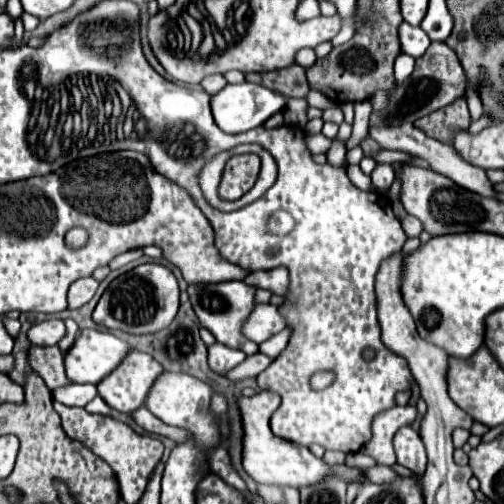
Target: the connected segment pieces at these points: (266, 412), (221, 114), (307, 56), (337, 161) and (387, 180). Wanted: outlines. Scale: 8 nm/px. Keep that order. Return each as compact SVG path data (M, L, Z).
M261 391L253 397L239 397L239 411L241 411L241 423L243 423L243 469L247 471L247 475L253 481L281 485L281 487L289 485L295 489L305 487L305 485L315 485L329 475L343 479L345 483L353 483L353 481L363 483L365 481L357 467L347 467L347 465L331 467L323 459L317 459L307 447L281 439L281 437L275 437L269 429L269 417L279 407L279 401L281 401L279 395L269 393L269 391L267 393Z
M241 83L241 85L225 85L219 93L211 97L211 113L215 123L225 133L243 133L249 129L255 129L263 125L273 113L281 111L285 107L287 99L271 89L265 89L263 85L255 83Z
M305 47L305 49L299 49L297 55L295 55L295 63L301 65L301 67L311 67L315 63L315 51L311 47Z
M333 141L331 149L327 151L327 161L329 161L329 165L333 165L333 167L347 169L347 159L345 159L345 143Z
M377 163L377 167L371 173L371 183L373 183L375 191L379 191L379 193L389 189L393 179L395 179L395 171L389 163Z

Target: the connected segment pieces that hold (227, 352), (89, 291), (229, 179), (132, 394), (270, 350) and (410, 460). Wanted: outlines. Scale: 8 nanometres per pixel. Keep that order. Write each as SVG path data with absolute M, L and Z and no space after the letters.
M213 343L209 347L209 367L217 373L217 375L225 375L227 371L231 371L233 367L237 367L247 355L239 349L229 349L221 343Z
M83 277L83 279L77 279L71 287L69 287L69 293L67 293L67 303L69 303L69 309L77 309L77 307L83 307L97 291L99 287L99 281L95 281L93 277Z
M235 155L227 161L225 173L223 173L223 199L239 199L245 195L257 179L261 161L257 155Z
M129 349L125 361L117 365L115 373L97 383L97 391L109 407L121 413L133 413L145 403L153 381L161 373L163 367L149 353Z
M283 329L283 331L281 331L279 335L275 335L273 339L261 343L261 345L259 345L259 351L261 351L263 355L275 359L275 357L281 353L281 349L287 345L287 341L289 341L289 329Z
M410 425L401 427L394 435L393 447L399 465L411 469L419 477L425 473L427 455L418 431Z

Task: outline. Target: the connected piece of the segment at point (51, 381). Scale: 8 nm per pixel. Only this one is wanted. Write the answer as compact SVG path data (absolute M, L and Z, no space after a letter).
M31 345L27 349L27 361L31 369L43 377L43 381L51 391L69 385L69 379L63 367L63 353L59 351L57 345L49 345L49 347Z

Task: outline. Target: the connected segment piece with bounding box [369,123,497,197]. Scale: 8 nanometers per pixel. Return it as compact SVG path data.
M405 123L405 125L399 125L399 127L383 127L383 129L373 127L369 131L369 135L375 141L379 141L385 149L401 149L401 151L407 151L407 153L413 153L417 157L427 159L431 163L431 169L433 171L437 171L441 175L447 175L449 179L453 179L463 189L469 189L471 193L481 193L483 197L497 197L497 191L493 189L493 185L487 179L487 175L485 175L483 169L469 165L465 159L461 159L461 157L457 157L457 153L453 153L453 147L451 145L445 145L445 143L439 143L439 141L427 137L421 129L413 127L411 123Z

